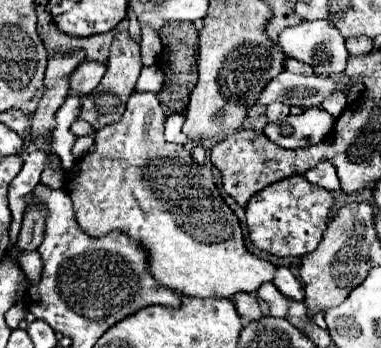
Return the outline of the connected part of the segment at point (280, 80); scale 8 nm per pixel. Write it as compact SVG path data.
M280 72L274 80L270 80L270 84L266 84L256 104L268 106L272 102L282 102L288 106L312 108L312 106L320 106L328 94L336 90L348 92L348 88L350 86L344 88L342 84L336 88L336 84L326 76L316 76L316 74L298 76L290 72Z

